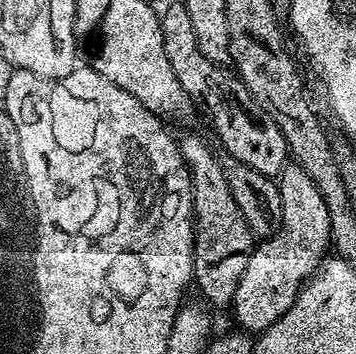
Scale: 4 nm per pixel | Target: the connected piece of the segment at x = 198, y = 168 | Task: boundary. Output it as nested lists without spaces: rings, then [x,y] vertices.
[[[185,134],[179,138],[179,145],[181,147],[181,155],[183,156],[183,160],[185,161],[186,166],[189,167],[189,179],[191,180],[191,188],[192,192],[192,200],[193,200],[193,224],[194,224],[194,232],[193,232],[193,277],[192,281],[197,282],[197,286],[201,289],[201,294],[206,303],[210,307],[216,308],[216,306],[225,306],[228,307],[230,303],[232,303],[233,297],[235,296],[235,288],[239,288],[239,280],[243,280],[243,271],[247,269],[247,260],[253,255],[255,249],[255,239],[253,237],[253,233],[251,232],[251,228],[247,228],[247,220],[243,220],[243,212],[239,208],[239,204],[235,202],[235,196],[231,194],[231,188],[227,184],[227,176],[223,176],[223,168],[221,167],[221,159],[215,153],[213,155],[213,150],[208,146],[207,143],[204,142],[203,139],[200,138],[197,134]]]

